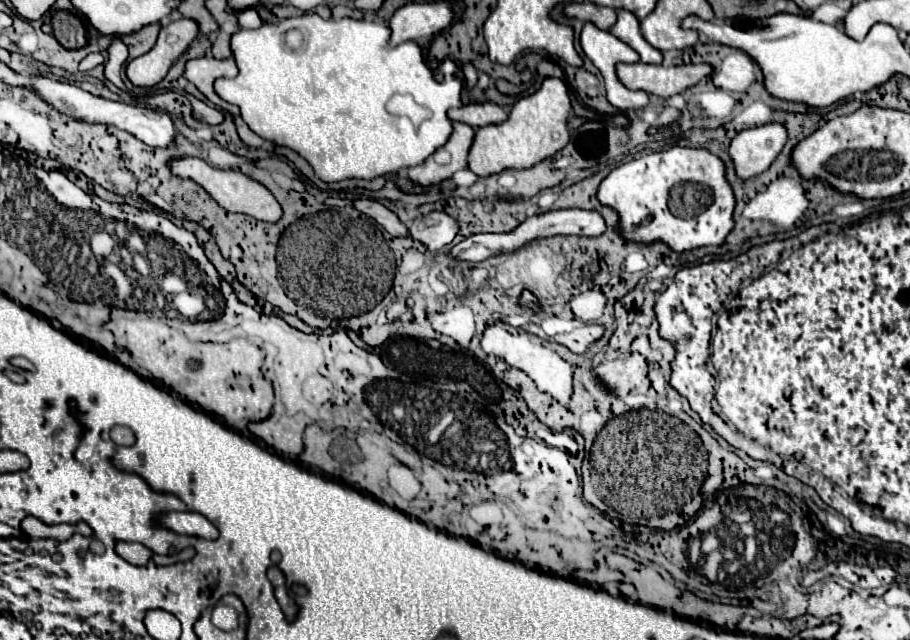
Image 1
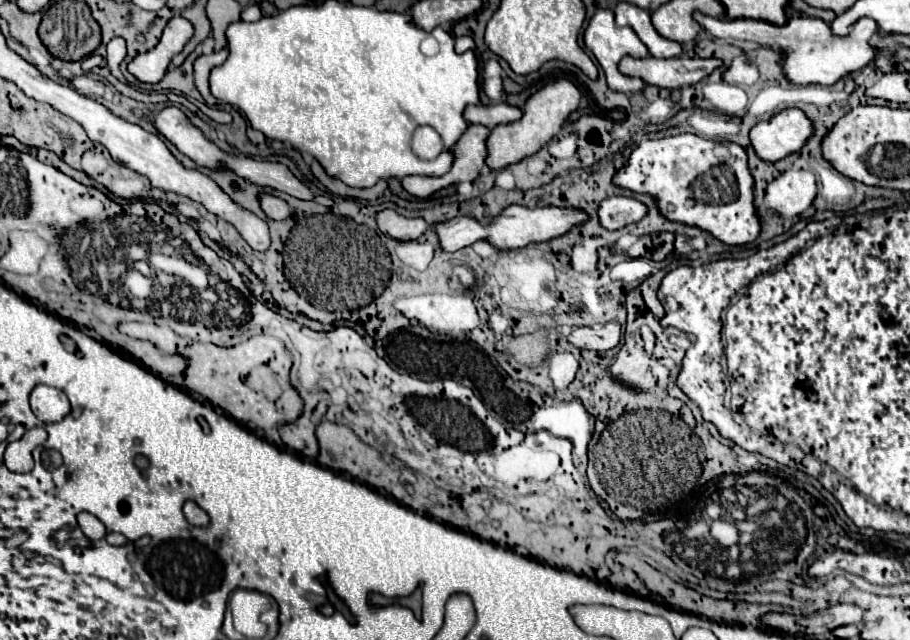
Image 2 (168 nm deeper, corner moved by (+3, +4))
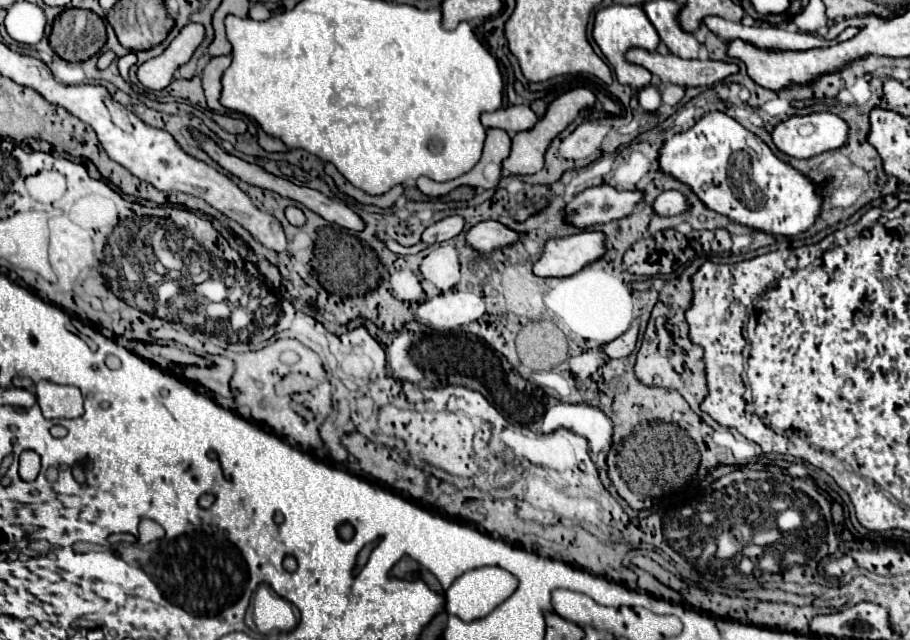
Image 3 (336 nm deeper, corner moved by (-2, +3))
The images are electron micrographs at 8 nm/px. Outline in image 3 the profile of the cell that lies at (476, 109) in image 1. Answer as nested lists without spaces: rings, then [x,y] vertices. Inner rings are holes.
[[[510,105],[492,113],[482,113],[480,117],[484,127],[496,127],[496,129],[504,129],[504,131],[526,131],[530,127],[534,127],[534,123],[538,121],[538,117],[534,115],[534,111],[528,105]]]

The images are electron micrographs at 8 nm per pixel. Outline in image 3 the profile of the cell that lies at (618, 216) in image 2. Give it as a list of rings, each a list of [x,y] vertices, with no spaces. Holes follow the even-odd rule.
[[[664,191],[660,193],[654,203],[652,203],[652,209],[656,215],[660,217],[666,217],[666,215],[678,215],[678,213],[684,213],[688,209],[686,205],[686,199],[682,193],[678,191]]]

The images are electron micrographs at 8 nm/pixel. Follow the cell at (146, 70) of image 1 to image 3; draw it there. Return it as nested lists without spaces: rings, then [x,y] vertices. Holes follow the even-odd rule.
[[[188,23],[180,29],[178,37],[168,45],[168,49],[158,55],[148,59],[146,63],[142,63],[138,67],[138,79],[144,87],[160,91],[166,89],[172,81],[174,71],[188,63],[188,59],[192,57],[192,53],[196,51],[196,47],[202,43],[204,39],[204,27],[198,23]]]

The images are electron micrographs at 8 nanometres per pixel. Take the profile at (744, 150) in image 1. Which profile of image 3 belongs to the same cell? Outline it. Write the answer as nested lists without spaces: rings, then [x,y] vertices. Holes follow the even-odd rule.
[[[826,111],[810,113],[810,115],[802,115],[802,117],[794,115],[794,117],[778,123],[772,129],[772,141],[776,143],[776,147],[782,153],[796,157],[796,159],[808,159],[808,157],[814,157],[818,153],[838,149],[846,141],[846,135],[848,135],[848,125],[838,115],[826,113]]]

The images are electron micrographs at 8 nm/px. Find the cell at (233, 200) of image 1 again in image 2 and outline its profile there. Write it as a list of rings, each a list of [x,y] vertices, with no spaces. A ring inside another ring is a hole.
[[[261,194],[261,208],[273,220],[287,220],[291,216],[289,204],[277,196],[271,196],[271,194]]]

